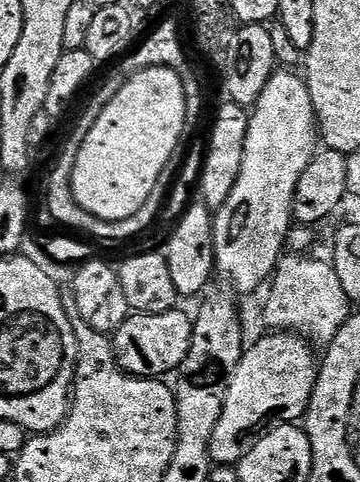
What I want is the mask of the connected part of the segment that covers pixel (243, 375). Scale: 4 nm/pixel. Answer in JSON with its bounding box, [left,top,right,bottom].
[209,331,319,466]

